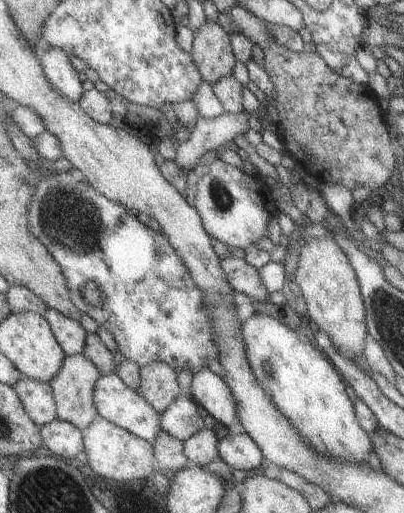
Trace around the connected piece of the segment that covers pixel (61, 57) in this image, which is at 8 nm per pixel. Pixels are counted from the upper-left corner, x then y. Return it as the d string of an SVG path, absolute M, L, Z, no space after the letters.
M49 46L41 52L41 64L46 79L67 100L79 103L84 93L78 71L70 64L70 54L61 47Z

